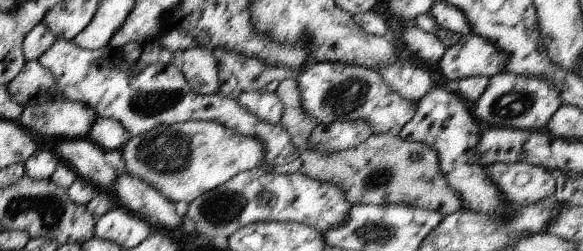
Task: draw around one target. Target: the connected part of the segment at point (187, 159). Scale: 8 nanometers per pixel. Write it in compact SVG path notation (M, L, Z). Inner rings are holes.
M185 121L170 125L159 125L139 136L130 136L129 140L119 148L124 171L139 180L143 180L154 188L163 198L175 205L180 202L191 202L203 192L223 184L229 177L253 168L257 169L263 164L263 144L256 138L239 136L233 130L225 128L222 124L213 121Z

